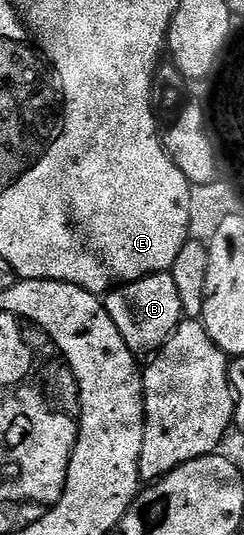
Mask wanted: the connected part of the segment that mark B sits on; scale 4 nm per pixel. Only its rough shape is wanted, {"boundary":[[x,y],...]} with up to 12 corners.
{"boundary":[[171,272],[115,286],[103,303],[133,357],[184,317]]}

